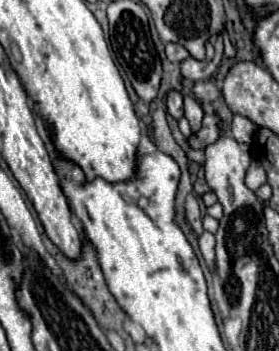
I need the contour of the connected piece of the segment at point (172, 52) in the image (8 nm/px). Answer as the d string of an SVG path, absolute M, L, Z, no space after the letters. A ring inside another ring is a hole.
M169 43L169 45L165 47L165 53L167 53L167 59L173 61L173 63L181 63L183 59L189 57L187 49L181 47L181 45L175 45L175 43Z

